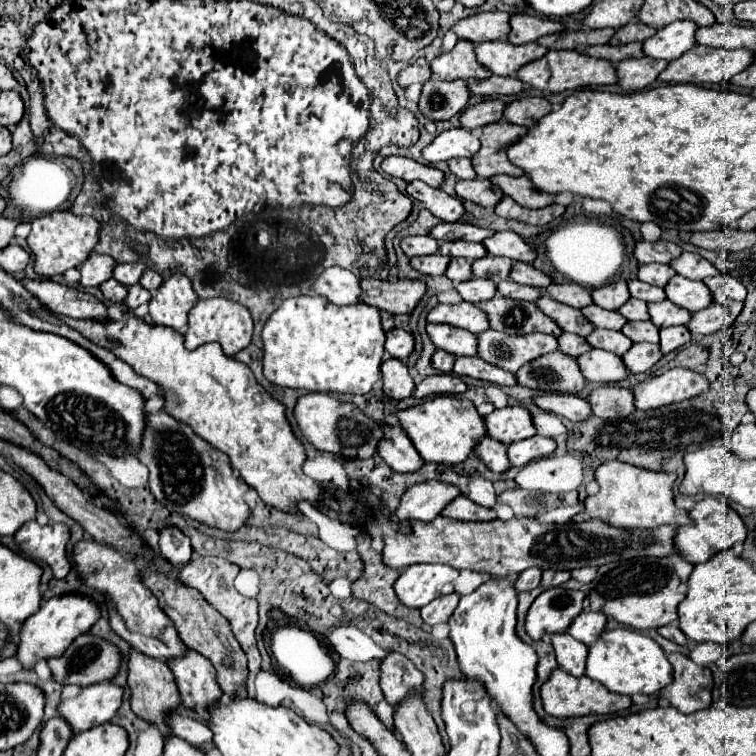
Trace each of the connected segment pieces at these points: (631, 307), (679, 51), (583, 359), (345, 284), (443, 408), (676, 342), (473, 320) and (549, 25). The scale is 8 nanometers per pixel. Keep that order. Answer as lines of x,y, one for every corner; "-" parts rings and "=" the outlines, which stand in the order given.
629,299
621,309
621,315
625,315
629,321
639,321
639,319
649,319
649,311
647,311
647,303
641,299
=
691,19
675,21
659,29
655,37
647,39
643,43
643,51
645,55
655,57
655,59
667,59
667,61
679,59
697,43
695,31
697,31
697,23
693,23
=
591,349
579,357
579,367
587,381
593,383
617,383
627,379
629,369
623,363
623,357
605,351
605,349
=
329,267
313,283
313,293
327,297
335,305
353,305
363,295
359,283
361,279
355,273
343,267
=
437,395
421,405
395,411
395,417
425,463
461,463
469,457
475,443
485,435
483,421
475,405
469,399
459,399
453,395
=
675,325
675,327
663,327
661,329
661,351
667,355
671,351
681,349
683,345
691,343
691,333
685,325
=
455,303
455,305
437,305
427,315
429,323
451,323
455,327
463,327
471,333
481,333
489,329
487,313
481,311
475,303
=
519,13
519,15
511,17
511,37
509,37
509,41
515,43
515,45
523,45
523,43
537,41
543,35
551,35
551,33
559,33
559,31
563,31
563,25
559,21

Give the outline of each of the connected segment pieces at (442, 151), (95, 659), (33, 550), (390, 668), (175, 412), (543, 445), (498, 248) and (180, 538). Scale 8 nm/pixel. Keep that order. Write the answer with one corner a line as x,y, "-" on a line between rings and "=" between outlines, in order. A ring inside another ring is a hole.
457,127
437,135
435,141
423,149
423,157
427,163
449,161
453,157
473,157
479,151
479,147
481,143
477,133
=
89,633
85,635
79,635
69,647
67,651
61,655
61,657
55,657
55,659
49,659
49,669
53,673
53,679
61,685
79,685
79,687
85,687
85,685
93,685
93,683
101,683
101,681
109,681
117,669
119,669
119,661
121,661
121,655
119,655
119,649
113,647
111,643
99,639
99,637
93,637
=
29,521
15,533
15,543
21,547
21,551
31,559
47,563
55,579
63,579
71,569
67,559
67,541
67,525
41,527
37,521
=
389,651
387,657
381,661
381,691
391,705
397,705
409,691
423,691
423,673
415,669
411,661
403,655
=
129,311
123,313
121,319
105,321
71,319
59,313
51,315
63,319
85,339
109,349
139,375
157,383
165,397
163,409
179,423
189,425
193,433
211,447
225,453
231,469
237,471
249,487
259,491
259,497
265,503
281,511
297,511
295,505
299,501
311,501
315,507
323,501
323,485
301,469
305,449
291,433
285,419
285,407
257,383
253,371
245,363
225,357
219,343
207,343
189,351
177,329
147,323
-
255,393
263,395
261,403
253,401
=
533,435
529,439
521,439
517,443
511,443
507,447
507,457
509,457
511,467
523,467
533,459
551,455
553,451
555,451
555,441
553,439
=
499,231
493,237
485,239
483,245
487,245
487,251
497,257
509,257
513,261
525,261
525,263
531,263
535,259
535,251
531,249
531,245
527,245
513,231
=
163,525
159,529
159,551
161,555
171,561
177,569
191,559
191,541
189,537
175,525

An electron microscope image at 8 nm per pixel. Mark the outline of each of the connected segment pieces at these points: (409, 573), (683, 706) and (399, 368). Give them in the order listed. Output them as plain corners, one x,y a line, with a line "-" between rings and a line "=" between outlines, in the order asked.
411,565
399,575
393,589
405,607
421,609
433,599
451,593
457,577
459,571
447,565
=
671,653
669,661
673,665
673,683
661,689
661,697
665,697
671,707
679,709
681,713
693,713
711,707
711,671
693,663
681,653
=
389,357
383,361
381,377
383,377
383,391
391,399
399,401
399,399
413,395
413,391
415,391
415,381
409,373
407,363
403,363
395,357

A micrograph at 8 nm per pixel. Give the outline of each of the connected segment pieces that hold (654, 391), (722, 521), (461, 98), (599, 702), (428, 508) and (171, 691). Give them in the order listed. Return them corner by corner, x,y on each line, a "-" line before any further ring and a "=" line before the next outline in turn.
675,367
665,371
663,375
653,377
651,381
643,381
633,389
635,395
635,407
637,409
657,409
663,405
671,405
671,403
679,403
691,397
697,397
705,391
709,391
711,383
705,375
691,371
691,369
683,369
683,367
=
715,497
703,499
701,503
697,503
689,511
689,517
691,517
691,523
677,527
673,541
675,541
675,557
689,561
693,565
705,563
711,555
725,551
725,549
731,549
733,543
739,543
739,541
745,539
747,531
745,531
741,517
721,499
715,499
=
431,77
423,85
419,111
431,121
447,121
467,107
469,97
471,91
465,81
441,81
=
553,669
549,679
541,685
541,701
547,715
553,717
581,717
581,715
605,715
605,713
617,713
621,709
627,709
631,705
631,697
615,695
607,689
603,689
601,683
591,681
589,677
573,677
565,673
563,669
=
423,481
409,487
401,497
401,507
397,509
401,529
407,531
405,523
409,519
419,519
419,521
435,519
441,513
441,509
459,495
461,489
457,485
443,481
=
135,649
129,651
127,667
129,667
127,685
129,685
129,691
131,691
131,709
133,709
133,713
147,719
149,723
159,725
163,735
169,735
169,727
165,725
165,713
179,705
179,691
177,691
175,677
171,675
169,667
159,659
153,659
149,655
141,655

